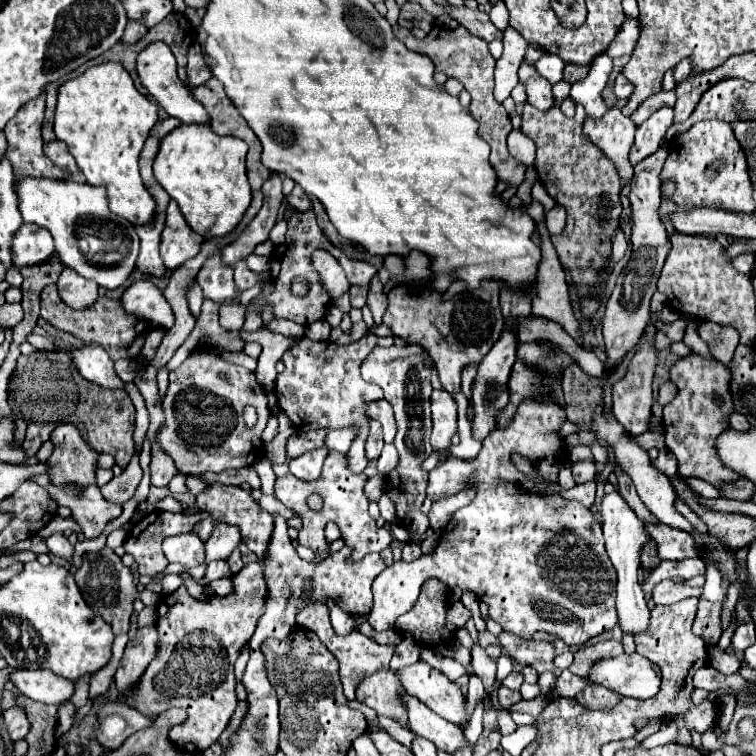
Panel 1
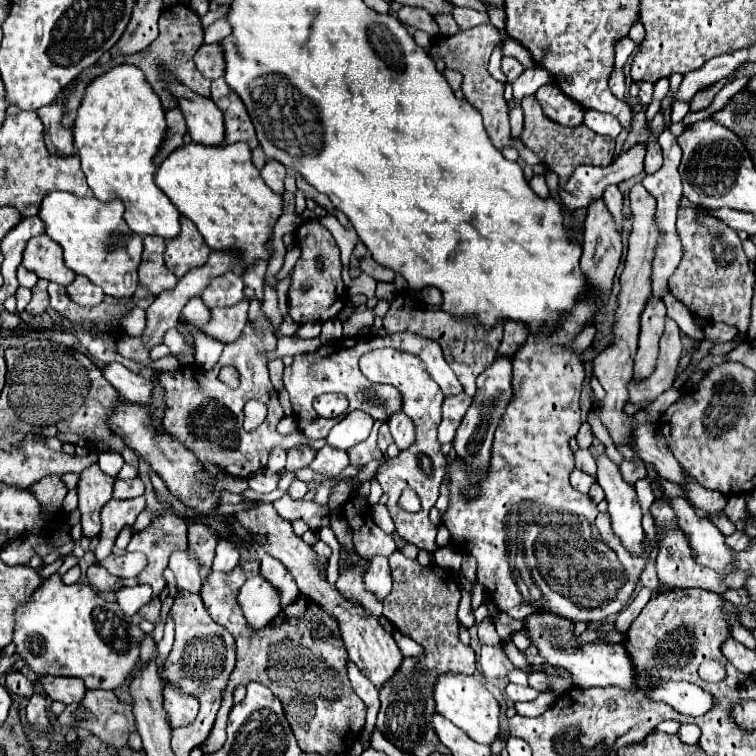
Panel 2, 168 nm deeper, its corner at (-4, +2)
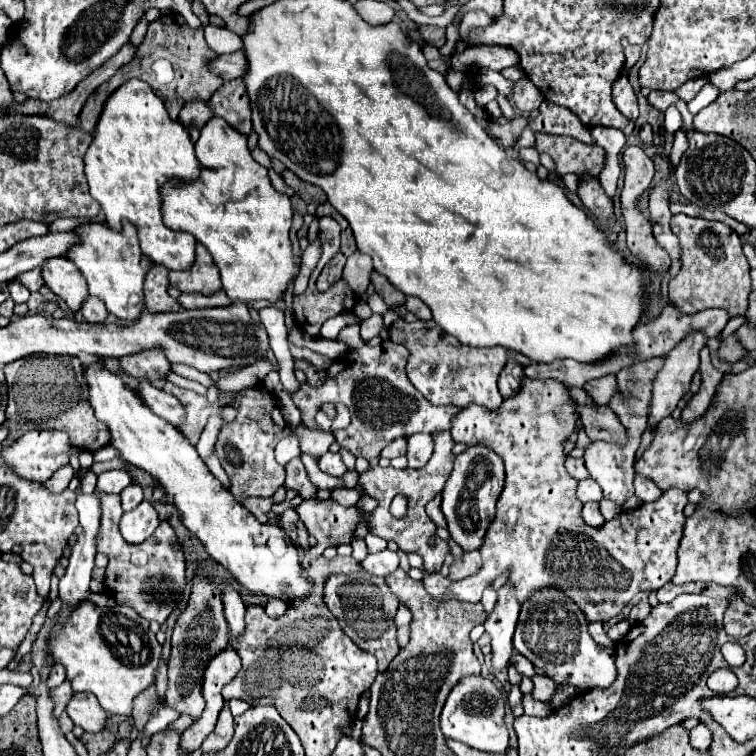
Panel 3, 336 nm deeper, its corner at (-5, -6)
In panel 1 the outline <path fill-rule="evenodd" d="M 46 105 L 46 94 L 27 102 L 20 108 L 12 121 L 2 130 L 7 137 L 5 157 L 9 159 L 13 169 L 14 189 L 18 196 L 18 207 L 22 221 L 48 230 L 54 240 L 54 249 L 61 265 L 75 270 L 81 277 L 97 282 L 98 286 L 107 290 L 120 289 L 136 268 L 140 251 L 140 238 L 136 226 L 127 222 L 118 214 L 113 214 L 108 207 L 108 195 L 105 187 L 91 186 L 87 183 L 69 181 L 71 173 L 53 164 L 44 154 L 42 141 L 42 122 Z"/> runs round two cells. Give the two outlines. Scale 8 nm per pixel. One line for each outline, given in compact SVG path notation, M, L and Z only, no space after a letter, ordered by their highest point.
M41 93L39 97L27 102L25 107L20 108L12 121L5 125L2 130L7 137L7 150L5 157L9 159L13 169L13 182L17 184L18 180L27 177L31 178L49 178L53 180L69 181L71 173L62 170L56 164L53 164L47 155L44 154L42 141L42 122L46 105L46 94Z
M27 177L14 185L18 196L18 207L22 221L48 230L54 240L54 249L61 265L75 270L81 277L97 282L107 290L120 289L136 268L140 251L140 238L136 226L127 222L118 214L113 214L108 207L108 195L105 187L91 186L87 183L53 180L49 178Z

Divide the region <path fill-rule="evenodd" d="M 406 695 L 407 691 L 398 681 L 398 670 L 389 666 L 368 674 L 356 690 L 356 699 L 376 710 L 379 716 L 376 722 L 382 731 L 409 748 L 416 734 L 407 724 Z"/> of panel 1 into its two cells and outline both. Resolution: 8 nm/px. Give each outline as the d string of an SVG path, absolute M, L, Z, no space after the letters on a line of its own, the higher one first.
M389 666L368 674L356 690L356 699L374 708L378 716L393 718L403 725L408 723L406 695L407 691L398 681L398 670Z
M379 716L376 719L376 722L378 722L382 731L387 732L387 734L392 736L392 738L399 742L399 744L403 744L403 746L406 746L407 748L412 747L416 734L413 733L413 730L408 724L403 725L398 721L394 721L393 718L384 716Z

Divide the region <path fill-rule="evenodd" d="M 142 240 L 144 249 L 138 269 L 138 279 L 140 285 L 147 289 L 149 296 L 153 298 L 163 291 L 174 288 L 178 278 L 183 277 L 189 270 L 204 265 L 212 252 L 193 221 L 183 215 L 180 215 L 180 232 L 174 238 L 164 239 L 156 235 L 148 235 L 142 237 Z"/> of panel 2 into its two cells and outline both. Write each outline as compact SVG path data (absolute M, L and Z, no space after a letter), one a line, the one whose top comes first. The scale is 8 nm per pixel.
M180 215L180 232L174 238L164 239L164 262L168 270L178 278L204 265L211 248L207 246L193 221Z
M156 235L142 237L144 249L138 269L140 285L147 289L149 296L156 297L161 292L177 285L175 277L164 262L164 238Z

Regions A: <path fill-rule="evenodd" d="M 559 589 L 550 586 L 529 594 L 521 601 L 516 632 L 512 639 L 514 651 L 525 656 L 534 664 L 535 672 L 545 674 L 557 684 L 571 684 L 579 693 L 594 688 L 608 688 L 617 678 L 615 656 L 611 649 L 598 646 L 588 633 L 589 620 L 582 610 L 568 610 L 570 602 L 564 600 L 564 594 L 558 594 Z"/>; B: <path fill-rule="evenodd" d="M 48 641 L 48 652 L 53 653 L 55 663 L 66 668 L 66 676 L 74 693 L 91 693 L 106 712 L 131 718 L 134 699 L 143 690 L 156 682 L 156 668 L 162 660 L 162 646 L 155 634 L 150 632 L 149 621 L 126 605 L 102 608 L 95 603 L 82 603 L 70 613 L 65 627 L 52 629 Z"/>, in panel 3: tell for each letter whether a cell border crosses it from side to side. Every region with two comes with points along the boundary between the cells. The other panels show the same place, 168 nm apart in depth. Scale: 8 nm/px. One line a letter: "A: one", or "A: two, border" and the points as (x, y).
A: one
B: one

